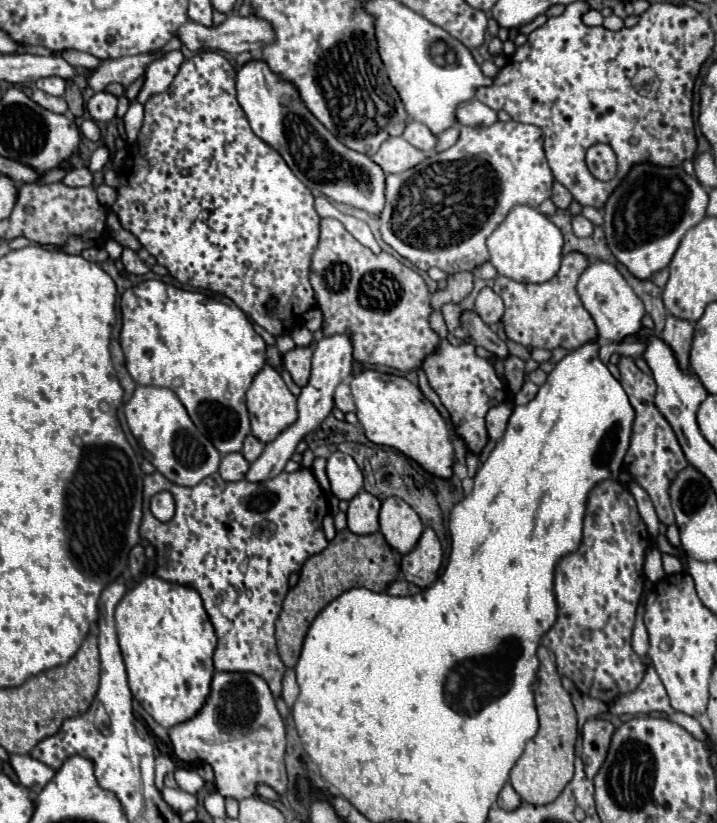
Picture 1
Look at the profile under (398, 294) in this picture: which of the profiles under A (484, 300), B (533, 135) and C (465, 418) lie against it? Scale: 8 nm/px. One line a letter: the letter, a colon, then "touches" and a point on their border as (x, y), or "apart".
A: apart
B: touches (405, 261)
C: touches (431, 352)

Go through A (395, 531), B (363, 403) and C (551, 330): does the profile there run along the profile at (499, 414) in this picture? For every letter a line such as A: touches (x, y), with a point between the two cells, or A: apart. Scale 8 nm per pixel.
A: apart
B: apart
C: apart

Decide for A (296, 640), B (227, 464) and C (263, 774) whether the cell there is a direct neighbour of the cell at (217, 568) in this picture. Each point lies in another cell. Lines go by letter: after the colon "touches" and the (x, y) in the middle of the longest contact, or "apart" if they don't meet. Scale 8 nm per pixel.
A: touches (274, 632)
B: touches (227, 480)
C: touches (251, 673)

